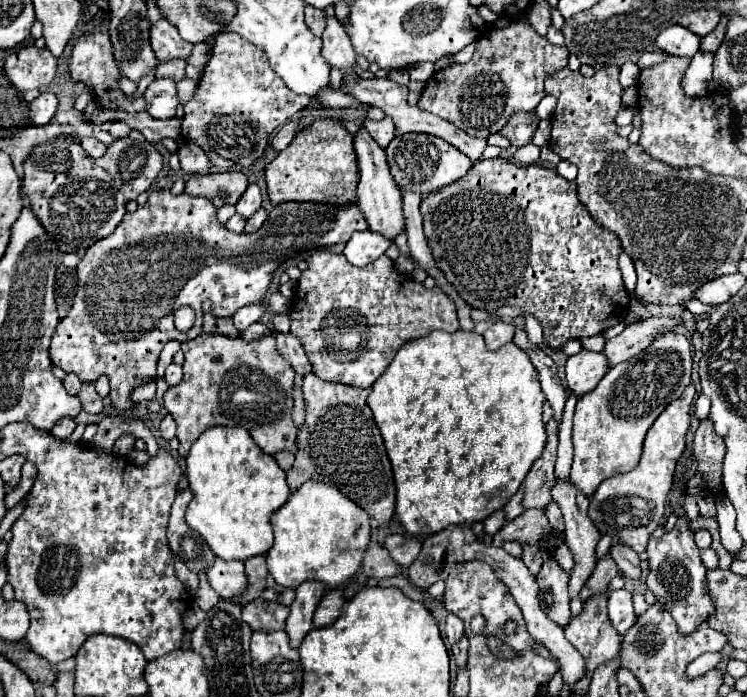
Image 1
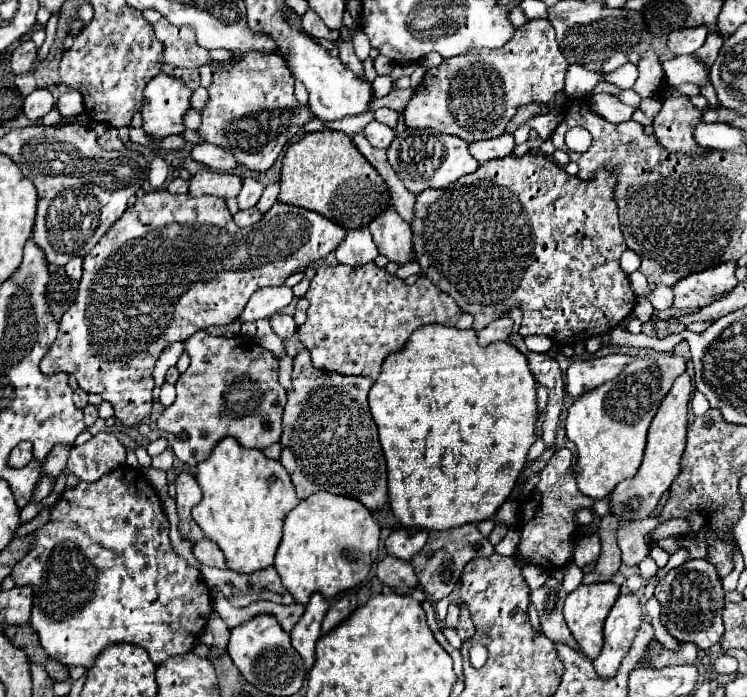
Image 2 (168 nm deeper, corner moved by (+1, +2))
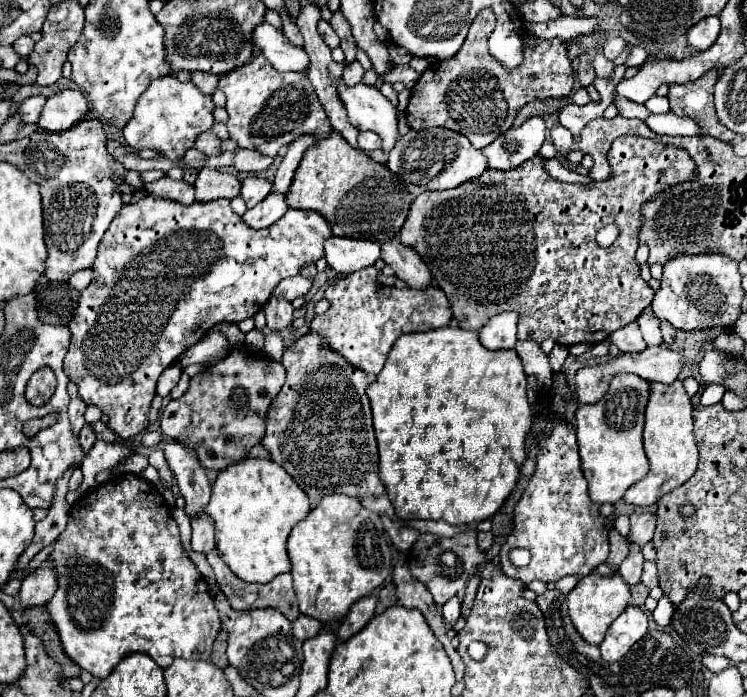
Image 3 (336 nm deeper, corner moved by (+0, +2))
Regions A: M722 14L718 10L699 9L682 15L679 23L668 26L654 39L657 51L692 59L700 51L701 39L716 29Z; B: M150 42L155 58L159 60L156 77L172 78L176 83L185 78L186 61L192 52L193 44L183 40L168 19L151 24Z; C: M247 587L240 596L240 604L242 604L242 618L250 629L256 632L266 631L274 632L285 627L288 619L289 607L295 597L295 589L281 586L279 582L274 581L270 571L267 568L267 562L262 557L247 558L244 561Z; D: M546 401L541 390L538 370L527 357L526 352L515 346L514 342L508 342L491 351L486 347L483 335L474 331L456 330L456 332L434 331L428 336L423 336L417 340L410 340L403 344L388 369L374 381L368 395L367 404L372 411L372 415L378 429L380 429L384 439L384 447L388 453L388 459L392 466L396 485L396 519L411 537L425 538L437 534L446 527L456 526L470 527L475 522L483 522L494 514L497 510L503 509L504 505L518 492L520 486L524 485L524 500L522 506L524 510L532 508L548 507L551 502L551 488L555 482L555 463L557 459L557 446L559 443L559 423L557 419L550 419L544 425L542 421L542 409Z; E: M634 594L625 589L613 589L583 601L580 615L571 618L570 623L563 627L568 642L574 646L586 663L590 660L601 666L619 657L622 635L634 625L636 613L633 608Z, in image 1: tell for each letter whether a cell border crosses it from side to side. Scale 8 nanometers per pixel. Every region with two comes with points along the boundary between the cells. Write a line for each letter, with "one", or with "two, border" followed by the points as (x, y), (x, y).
A: two, border (679, 23), (695, 33), (700, 39)
B: two, border (186, 59), (174, 57), (159, 62)
C: two, border (242, 604), (247, 601), (260, 599), (277, 601), (289, 606)
D: two, border (545, 425), (546, 439), (543, 449), (526, 472), (523, 484)
E: two, border (607, 593), (606, 613), (611, 625), (621, 637)

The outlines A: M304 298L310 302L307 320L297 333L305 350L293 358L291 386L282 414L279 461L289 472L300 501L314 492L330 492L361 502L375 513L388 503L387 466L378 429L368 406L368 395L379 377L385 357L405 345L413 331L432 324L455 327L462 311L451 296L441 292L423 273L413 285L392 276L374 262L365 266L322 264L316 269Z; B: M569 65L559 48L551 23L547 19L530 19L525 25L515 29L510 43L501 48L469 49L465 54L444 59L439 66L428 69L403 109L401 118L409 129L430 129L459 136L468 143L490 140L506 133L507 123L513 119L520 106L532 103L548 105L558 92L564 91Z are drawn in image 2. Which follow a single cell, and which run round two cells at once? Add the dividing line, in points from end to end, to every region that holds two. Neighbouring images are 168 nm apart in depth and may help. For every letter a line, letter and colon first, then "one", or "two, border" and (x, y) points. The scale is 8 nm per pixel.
A: two, border (305, 349), (310, 355), (311, 363), (321, 370), (365, 376), (373, 381)
B: one

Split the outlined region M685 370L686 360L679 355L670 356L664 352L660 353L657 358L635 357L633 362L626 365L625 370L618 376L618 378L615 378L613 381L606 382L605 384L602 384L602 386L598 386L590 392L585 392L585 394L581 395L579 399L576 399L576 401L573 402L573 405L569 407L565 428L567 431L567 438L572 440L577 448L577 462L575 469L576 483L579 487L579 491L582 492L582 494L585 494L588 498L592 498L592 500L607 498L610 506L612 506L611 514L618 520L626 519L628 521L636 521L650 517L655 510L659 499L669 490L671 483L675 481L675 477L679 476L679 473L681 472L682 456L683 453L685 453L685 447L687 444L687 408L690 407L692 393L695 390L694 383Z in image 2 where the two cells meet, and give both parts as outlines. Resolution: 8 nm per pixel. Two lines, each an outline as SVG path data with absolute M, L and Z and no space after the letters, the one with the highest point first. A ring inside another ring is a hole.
M664 352L660 353L657 358L635 357L633 362L626 365L625 370L618 378L606 382L590 392L585 392L573 402L567 413L565 428L567 438L572 440L577 448L576 483L582 494L592 500L608 499L612 490L616 488L616 484L637 474L642 464L648 430L655 413L677 377L684 374L685 370L686 360L679 355L670 356Z
M685 371L677 377L671 390L659 405L648 430L644 457L637 474L616 484L616 488L608 496L612 506L611 514L618 520L636 521L650 517L659 499L669 490L675 477L679 476L687 444L687 408L690 407L694 390L694 383Z

